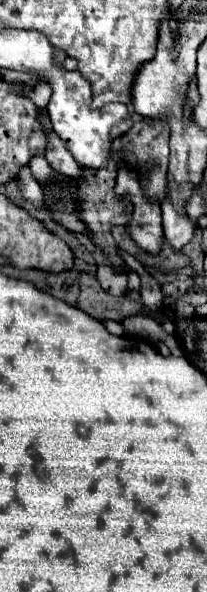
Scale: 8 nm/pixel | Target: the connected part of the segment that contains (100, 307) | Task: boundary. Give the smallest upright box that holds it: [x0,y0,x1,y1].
[77,274,143,320]

